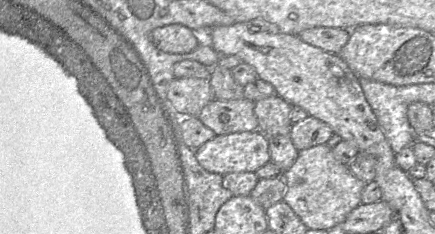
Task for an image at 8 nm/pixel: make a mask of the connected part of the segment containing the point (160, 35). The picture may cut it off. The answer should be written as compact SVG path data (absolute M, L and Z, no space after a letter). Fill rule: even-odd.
M169 24L154 29L151 32L151 41L158 49L167 53L189 53L204 38L184 25Z

